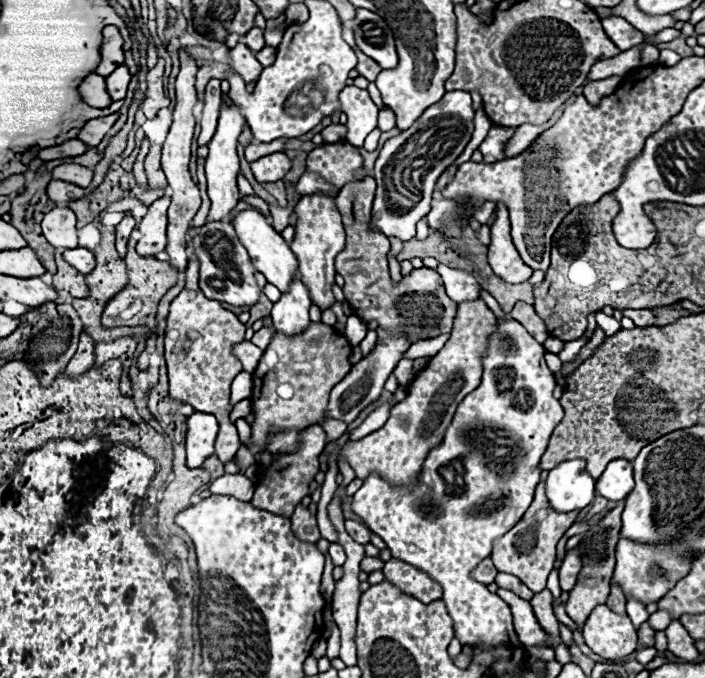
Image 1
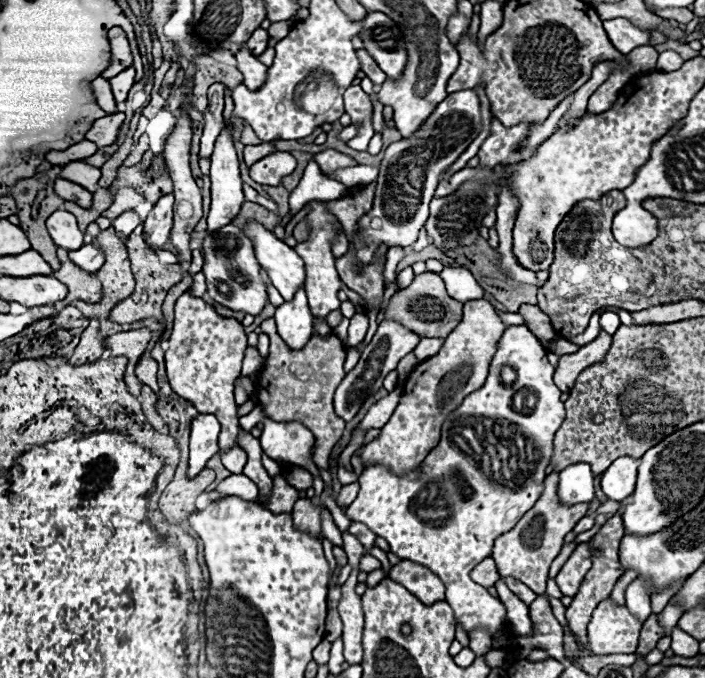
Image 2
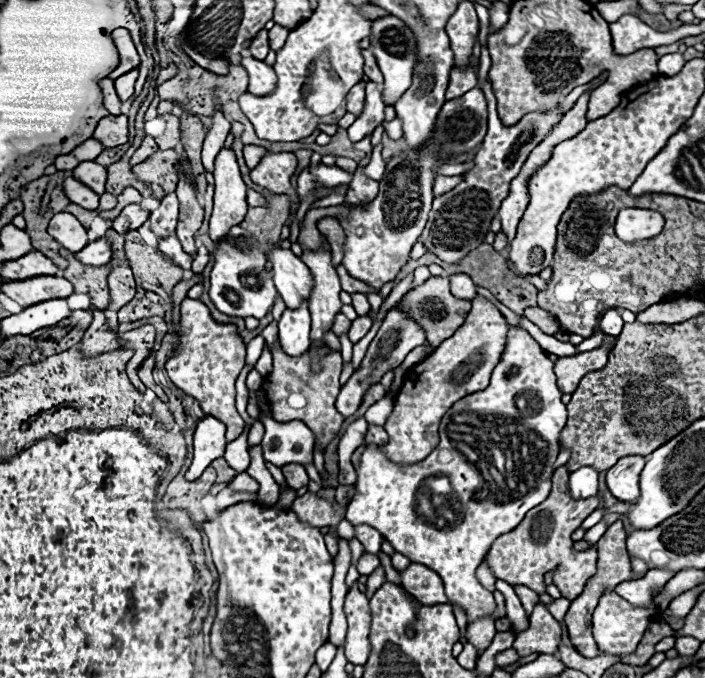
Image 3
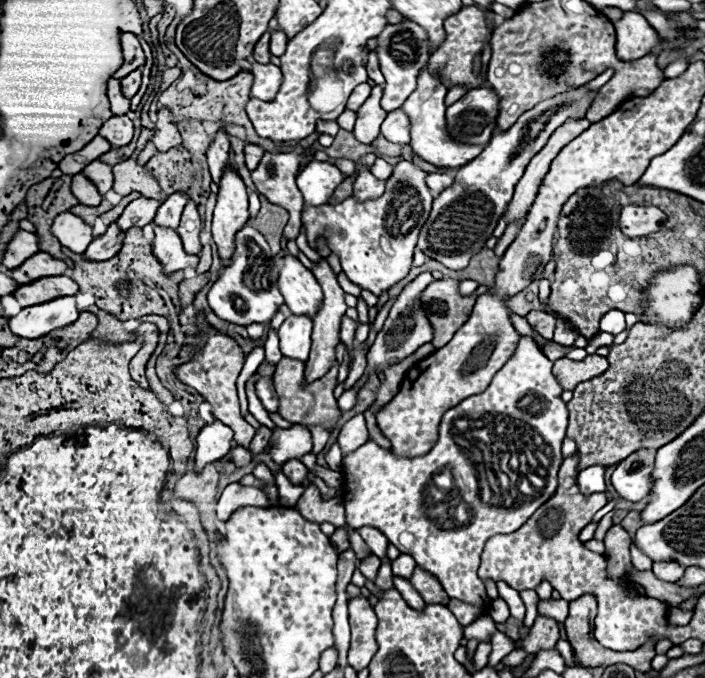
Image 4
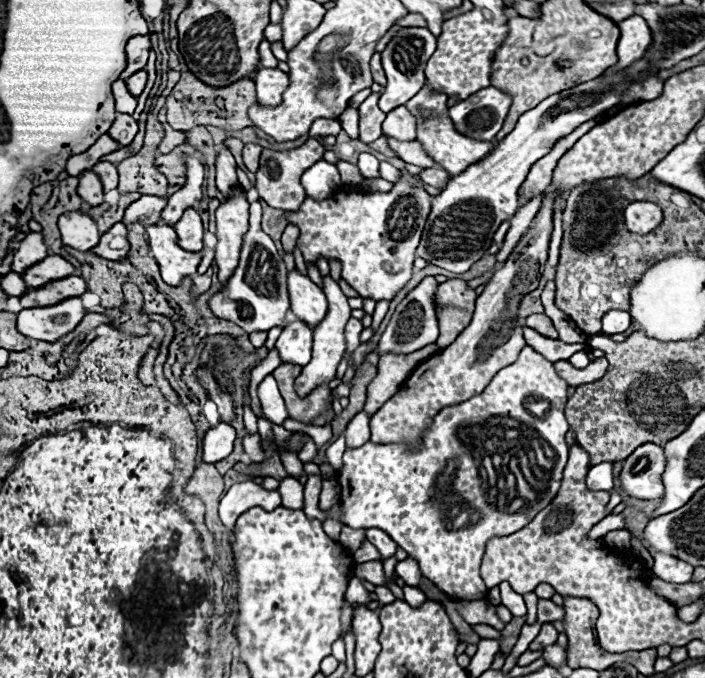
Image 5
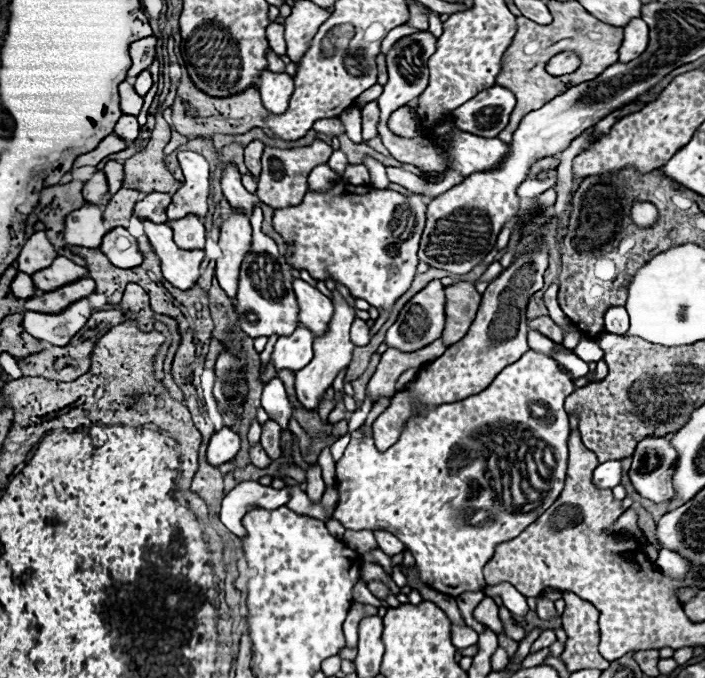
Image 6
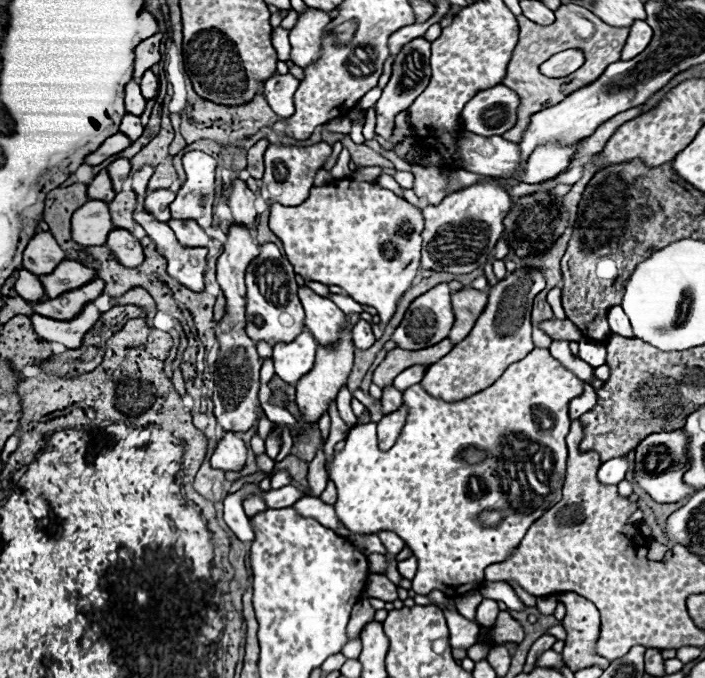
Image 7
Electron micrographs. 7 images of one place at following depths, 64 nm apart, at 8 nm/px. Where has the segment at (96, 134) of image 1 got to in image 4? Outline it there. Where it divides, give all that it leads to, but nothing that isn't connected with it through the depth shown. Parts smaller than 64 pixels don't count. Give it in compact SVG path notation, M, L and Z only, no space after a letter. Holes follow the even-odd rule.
M124 114L124 116L112 116L110 120L104 122L100 136L104 136L112 146L126 146L130 144L134 136L134 122Z

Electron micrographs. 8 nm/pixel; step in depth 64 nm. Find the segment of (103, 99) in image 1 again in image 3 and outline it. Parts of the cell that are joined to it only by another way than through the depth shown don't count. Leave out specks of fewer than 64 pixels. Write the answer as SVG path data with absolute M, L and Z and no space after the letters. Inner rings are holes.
M104 78L100 82L102 86L102 94L104 94L104 106L108 108L108 112L122 112L122 102L116 94L116 88L114 88L114 80L110 78Z

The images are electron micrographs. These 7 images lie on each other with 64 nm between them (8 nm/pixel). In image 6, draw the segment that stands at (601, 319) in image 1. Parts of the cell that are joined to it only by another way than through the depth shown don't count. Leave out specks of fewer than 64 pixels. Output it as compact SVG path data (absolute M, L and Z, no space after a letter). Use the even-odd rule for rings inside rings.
M614 306L608 308L604 314L604 324L606 324L606 332L612 334L626 334L628 332L628 314L624 306Z

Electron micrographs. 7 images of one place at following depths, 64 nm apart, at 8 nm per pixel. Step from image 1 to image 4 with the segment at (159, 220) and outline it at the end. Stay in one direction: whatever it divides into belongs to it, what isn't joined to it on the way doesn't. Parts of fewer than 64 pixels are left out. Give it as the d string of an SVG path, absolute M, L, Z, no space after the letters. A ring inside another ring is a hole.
M174 192L174 194L170 194L162 202L162 206L158 208L154 224L156 226L166 226L166 228L178 228L182 208L184 208L184 204L188 204L188 200L190 200L188 192Z

